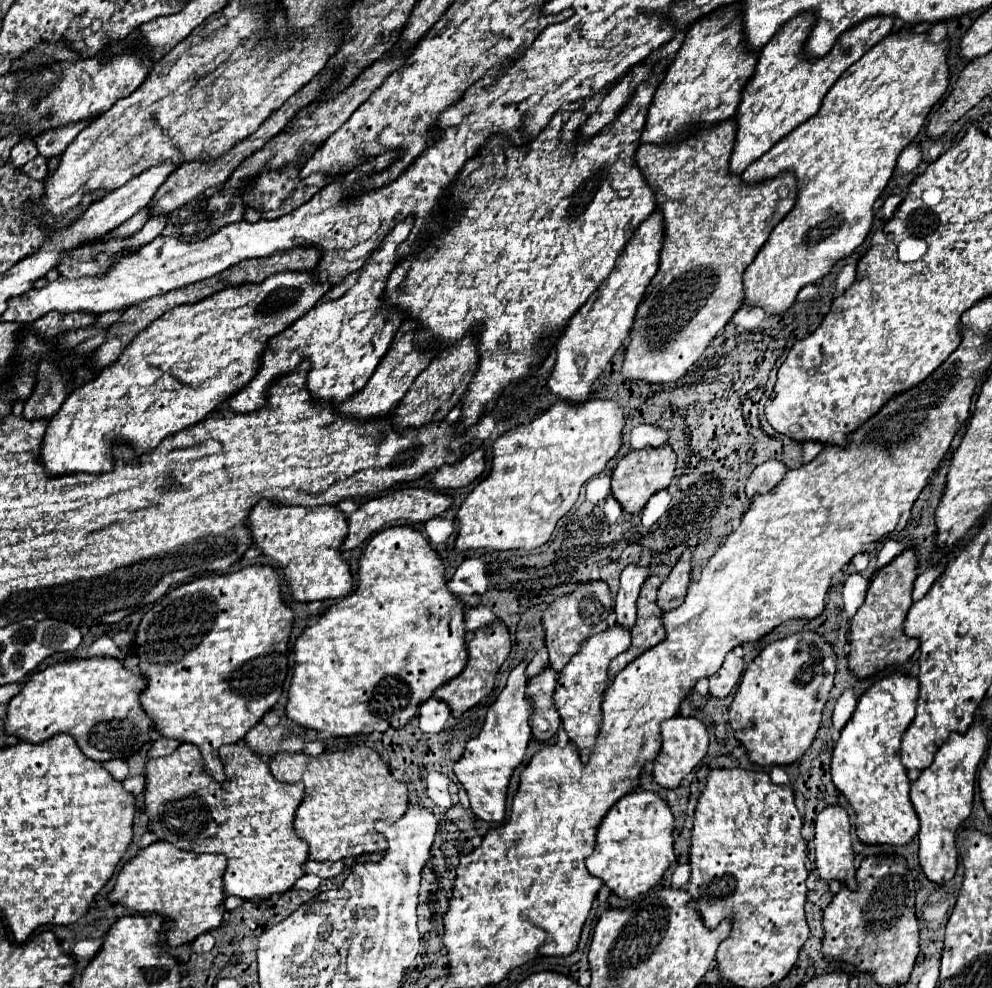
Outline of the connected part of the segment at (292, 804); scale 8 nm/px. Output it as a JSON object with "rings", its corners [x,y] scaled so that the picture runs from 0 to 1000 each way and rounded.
{"rings":[[[182,752],[172,764],[168,766],[158,766],[158,768],[152,768],[148,770],[146,774],[146,801],[142,803],[142,809],[144,809],[144,821],[148,825],[162,825],[158,831],[150,831],[150,841],[156,843],[160,847],[160,851],[166,851],[166,853],[172,853],[184,861],[195,861],[195,863],[219,863],[219,865],[227,865],[229,867],[229,882],[225,886],[225,902],[227,906],[239,906],[239,908],[245,908],[245,910],[269,910],[273,906],[279,906],[279,904],[287,904],[289,900],[295,898],[295,894],[305,886],[303,882],[303,876],[309,871],[309,853],[307,851],[301,851],[301,847],[297,845],[295,841],[295,825],[297,825],[297,819],[299,815],[303,813],[305,809],[305,795],[287,795],[287,793],[281,793],[275,788],[269,772],[253,762],[251,758],[251,778],[237,778],[225,793],[219,793],[215,786],[211,786],[209,782],[205,782],[205,776],[203,776],[203,764],[201,764],[201,758],[193,752]]]}

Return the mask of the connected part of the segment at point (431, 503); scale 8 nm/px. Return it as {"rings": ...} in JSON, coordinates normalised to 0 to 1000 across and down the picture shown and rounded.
{"rings":[[[410,493],[410,495],[400,495],[394,497],[386,503],[378,503],[372,505],[370,509],[366,509],[350,527],[352,527],[352,539],[344,552],[344,558],[352,558],[358,556],[360,552],[364,552],[368,546],[372,546],[376,539],[384,537],[390,531],[398,531],[398,529],[428,529],[441,521],[445,521],[451,513],[455,511],[455,505],[445,499],[445,497],[434,497],[434,495],[422,495],[422,493]]]}

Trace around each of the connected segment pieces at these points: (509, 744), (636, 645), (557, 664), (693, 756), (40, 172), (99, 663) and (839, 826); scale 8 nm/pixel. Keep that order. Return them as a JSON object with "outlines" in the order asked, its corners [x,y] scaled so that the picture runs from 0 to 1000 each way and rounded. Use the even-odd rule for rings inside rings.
{"outlines":[[[[531,667],[525,669],[511,687],[511,693],[499,707],[499,712],[493,716],[489,732],[481,746],[473,748],[469,754],[467,764],[457,774],[457,782],[461,784],[463,793],[473,805],[477,823],[487,831],[507,831],[509,827],[509,807],[511,807],[511,795],[517,778],[525,772],[529,764],[529,756],[535,748],[535,734],[533,726],[537,722],[537,710],[529,703],[531,693]]],[[[656,582],[646,594],[646,602],[642,606],[642,629],[636,635],[636,655],[628,661],[622,663],[616,673],[614,673],[614,685],[618,687],[630,673],[634,673],[640,665],[644,665],[648,659],[660,655],[662,651],[668,649],[668,633],[666,633],[666,616],[660,608],[662,596],[666,592],[666,586]]],[[[592,588],[584,590],[582,596],[574,602],[559,606],[547,620],[545,627],[549,635],[549,653],[553,657],[555,675],[566,679],[574,667],[584,659],[584,653],[600,641],[614,637],[618,631],[618,614],[616,614],[616,598],[612,596],[610,588]]],[[[680,724],[674,730],[668,730],[666,740],[668,740],[668,754],[666,754],[666,762],[660,768],[658,786],[666,797],[680,799],[686,793],[686,788],[711,766],[713,754],[715,754],[715,742],[705,728],[686,726],[686,724]]],[[[37,159],[37,161],[33,161],[33,163],[29,163],[27,167],[23,167],[21,169],[21,175],[25,175],[25,177],[29,177],[31,181],[43,181],[45,177],[47,177],[47,161],[45,159]]],[[[92,665],[92,667],[74,667],[55,671],[43,679],[31,683],[25,689],[21,699],[9,710],[5,724],[5,742],[15,744],[29,752],[43,752],[57,742],[72,744],[86,766],[96,770],[110,768],[128,768],[138,762],[146,752],[150,752],[148,740],[154,736],[152,728],[140,714],[140,701],[146,695],[146,689],[140,681],[128,679],[122,669],[112,665]]],[[[834,815],[822,831],[822,876],[824,884],[830,892],[846,890],[848,894],[858,894],[862,888],[862,876],[860,876],[860,857],[858,857],[858,845],[856,845],[856,825],[848,815]]]]}

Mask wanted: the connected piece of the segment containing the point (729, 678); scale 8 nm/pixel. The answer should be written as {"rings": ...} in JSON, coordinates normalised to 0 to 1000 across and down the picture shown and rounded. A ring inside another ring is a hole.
{"rings":[[[737,659],[727,677],[715,685],[715,701],[721,705],[733,705],[737,697],[743,693],[749,681],[749,665],[743,659]]]}

